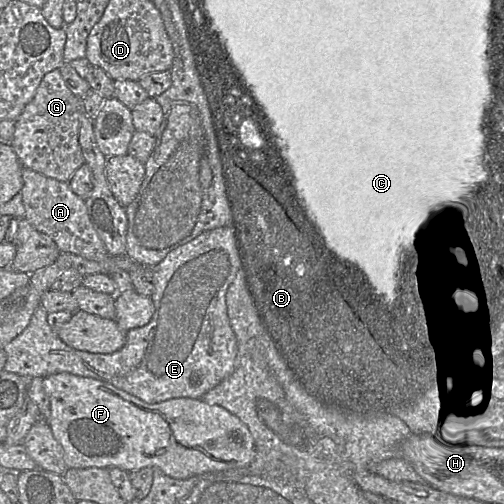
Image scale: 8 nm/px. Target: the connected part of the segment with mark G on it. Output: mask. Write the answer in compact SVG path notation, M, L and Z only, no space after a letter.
M59 68L45 74L33 99L14 122L14 136L9 143L23 168L68 182L75 170L85 163L79 144L80 118L83 113L82 99L67 87Z

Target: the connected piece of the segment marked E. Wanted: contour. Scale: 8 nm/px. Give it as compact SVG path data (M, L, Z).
M233 225L203 232L190 242L170 251L161 262L152 267L155 288L150 298L155 312L147 325L126 332L126 342L121 349L102 354L71 348L51 329L47 322L48 312L39 305L28 326L5 345L7 360L3 370L22 376L27 381L63 372L90 377L108 382L147 403L177 398L201 399L234 369L238 346L227 314L226 293L241 267Z

